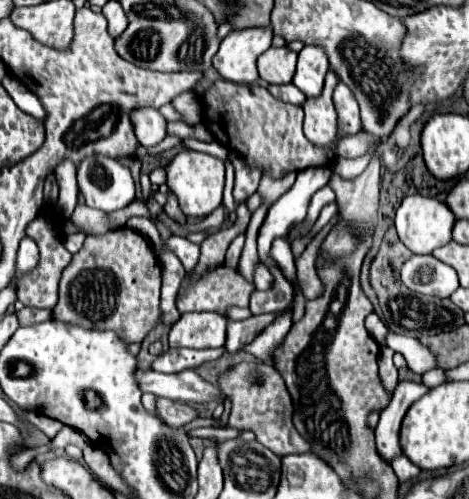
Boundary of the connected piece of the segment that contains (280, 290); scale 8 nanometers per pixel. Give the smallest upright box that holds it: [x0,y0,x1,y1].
[251,264,293,313]

